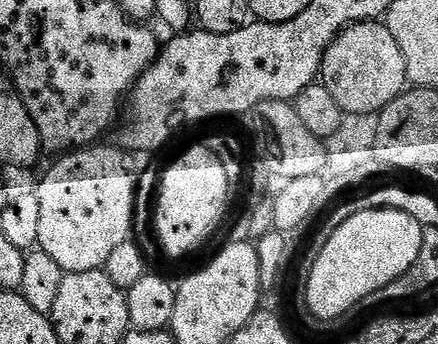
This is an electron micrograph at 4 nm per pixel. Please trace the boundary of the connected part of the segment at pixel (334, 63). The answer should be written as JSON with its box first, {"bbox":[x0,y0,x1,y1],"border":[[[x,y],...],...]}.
{"bbox":[319,21,409,115],"border":[[[380,21],[354,23],[342,31],[330,45],[330,49],[326,49],[319,78],[324,87],[330,89],[334,101],[338,101],[340,108],[349,115],[376,115],[398,96],[403,95],[409,86],[406,57],[402,57],[402,49],[398,41],[394,41],[394,33],[390,33],[390,29]]]}

